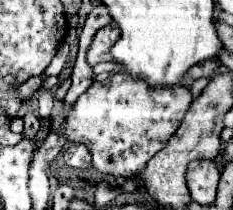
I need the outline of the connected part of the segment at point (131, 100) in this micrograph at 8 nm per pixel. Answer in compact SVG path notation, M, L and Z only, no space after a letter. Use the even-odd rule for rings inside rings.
M115 73L109 85L95 81L77 99L67 119L61 113L53 117L49 131L65 135L73 143L87 145L93 157L93 169L99 173L135 177L181 125L191 101L191 93L185 87L149 89L145 81L133 81L127 73Z

